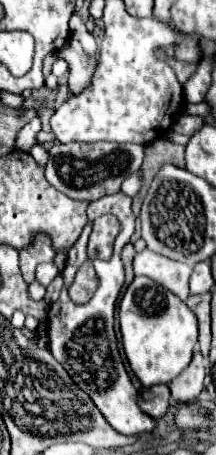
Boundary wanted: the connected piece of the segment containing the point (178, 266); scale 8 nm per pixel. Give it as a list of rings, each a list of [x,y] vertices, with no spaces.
[[[144,249],[134,257],[134,273],[154,279],[162,287],[174,291],[174,295],[178,295],[182,301],[186,301],[186,297],[190,295],[188,279],[190,279],[192,267],[188,267],[186,263],[180,263],[164,255],[158,255],[150,249]]]

